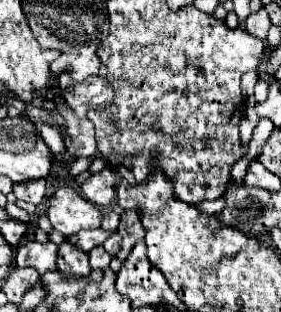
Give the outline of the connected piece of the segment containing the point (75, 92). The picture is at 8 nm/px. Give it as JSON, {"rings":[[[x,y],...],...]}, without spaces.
{"rings":[[[60,74],[60,90],[62,90],[62,98],[66,98],[66,104],[80,118],[84,118],[92,108],[110,106],[114,100],[114,92],[108,80],[100,76],[90,76],[78,84],[72,82],[66,74]]]}

